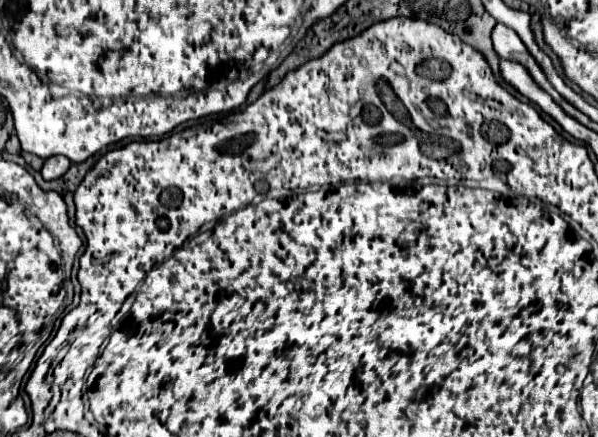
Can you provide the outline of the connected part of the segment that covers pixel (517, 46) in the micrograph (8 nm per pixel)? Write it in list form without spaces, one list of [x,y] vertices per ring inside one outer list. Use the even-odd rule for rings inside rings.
[[[497,23],[493,33],[491,33],[491,41],[495,47],[495,53],[503,59],[511,59],[521,63],[523,67],[527,67],[529,75],[535,79],[535,83],[539,83],[539,87],[543,87],[549,95],[557,95],[557,91],[549,85],[547,77],[543,75],[543,71],[539,69],[539,65],[535,63],[535,59],[531,57],[531,53],[527,51],[527,47],[523,45],[523,41],[519,39],[519,35],[515,31],[511,31],[509,27]],[[555,91],[555,93],[553,93]]]

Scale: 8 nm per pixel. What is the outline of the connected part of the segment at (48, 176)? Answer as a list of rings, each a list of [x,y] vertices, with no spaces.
[[[53,155],[45,161],[43,169],[41,169],[41,175],[45,181],[51,181],[51,179],[59,179],[67,169],[69,169],[71,161],[65,157],[65,155]]]

